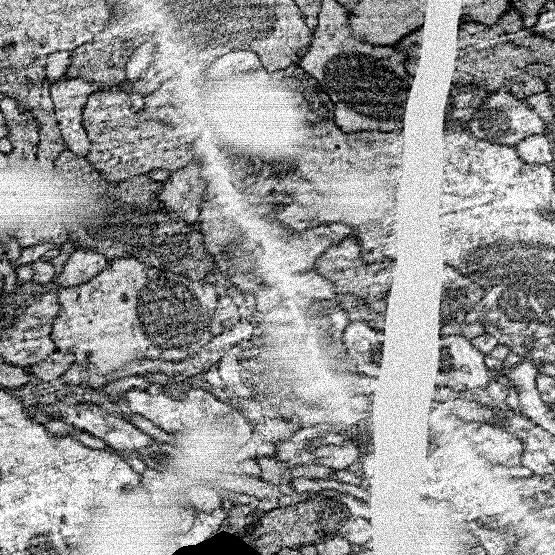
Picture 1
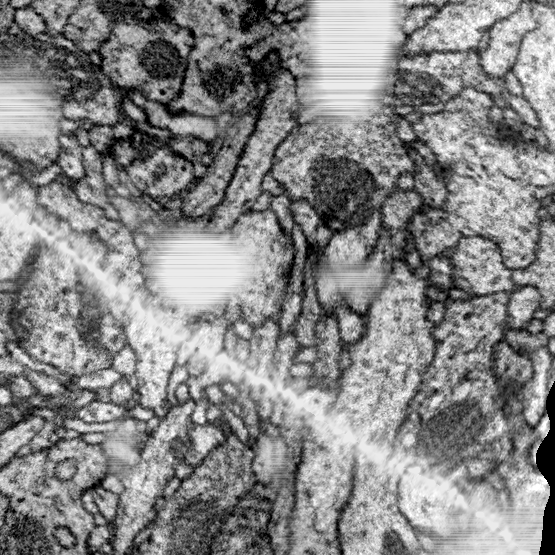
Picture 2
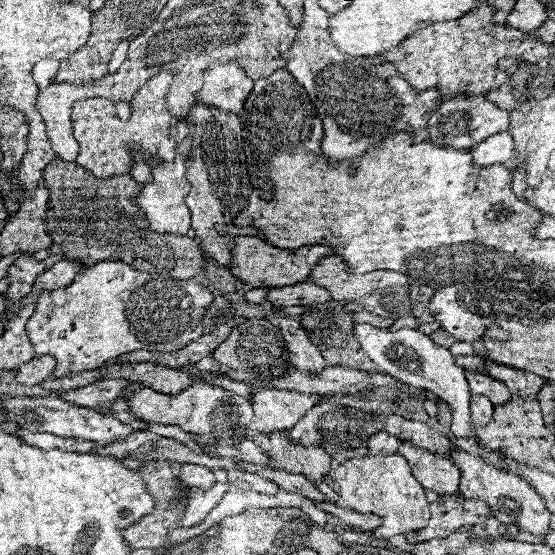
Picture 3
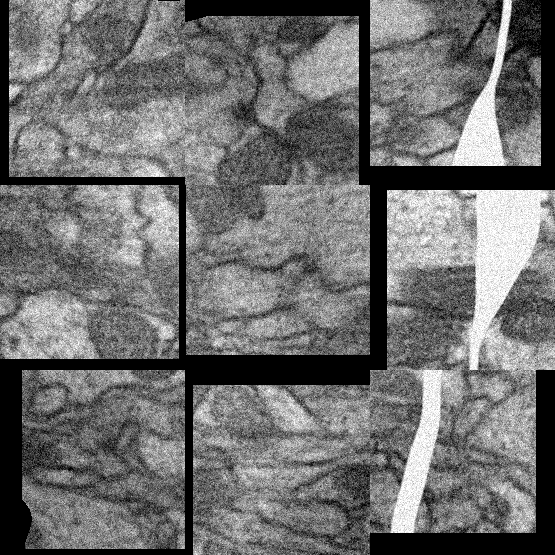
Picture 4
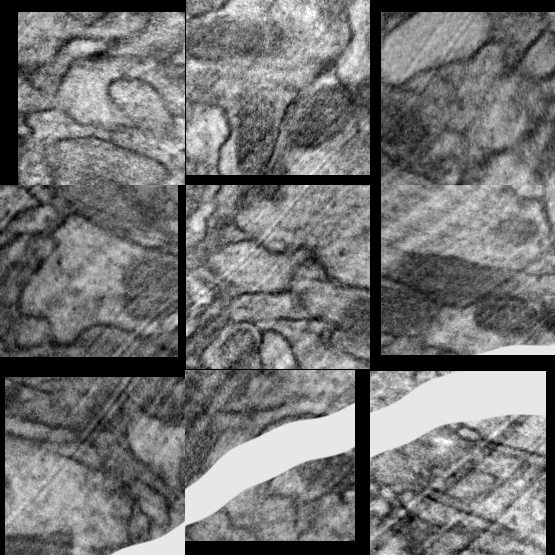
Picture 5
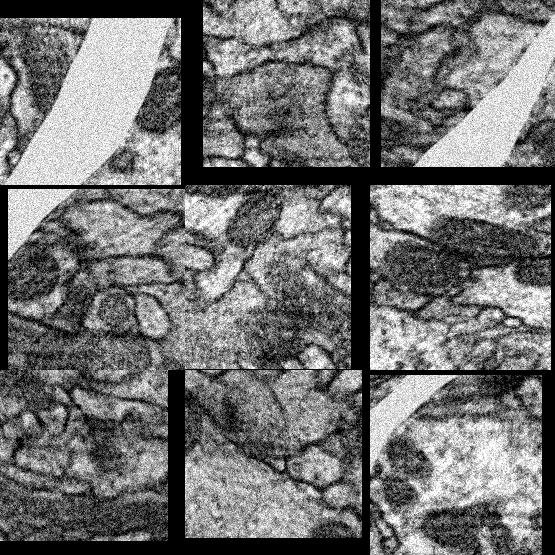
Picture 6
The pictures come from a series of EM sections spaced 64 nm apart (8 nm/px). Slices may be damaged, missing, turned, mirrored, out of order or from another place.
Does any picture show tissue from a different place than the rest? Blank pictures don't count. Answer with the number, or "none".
2

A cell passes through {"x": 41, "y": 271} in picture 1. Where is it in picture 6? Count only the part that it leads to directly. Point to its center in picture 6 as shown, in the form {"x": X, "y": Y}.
{"x": 388, "y": 3}

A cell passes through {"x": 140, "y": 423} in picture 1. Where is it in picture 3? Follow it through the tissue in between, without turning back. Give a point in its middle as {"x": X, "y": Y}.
{"x": 171, "y": 431}

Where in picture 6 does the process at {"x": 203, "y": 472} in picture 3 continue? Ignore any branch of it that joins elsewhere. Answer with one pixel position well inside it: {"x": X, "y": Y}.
{"x": 193, "y": 258}

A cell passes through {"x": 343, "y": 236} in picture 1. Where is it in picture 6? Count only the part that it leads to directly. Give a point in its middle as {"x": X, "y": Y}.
{"x": 104, "y": 229}

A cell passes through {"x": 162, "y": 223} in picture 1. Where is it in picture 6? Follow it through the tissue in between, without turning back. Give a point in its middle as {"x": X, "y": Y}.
{"x": 278, "y": 99}

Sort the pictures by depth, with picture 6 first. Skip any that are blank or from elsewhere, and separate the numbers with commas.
6, 5, 4, 3, 1

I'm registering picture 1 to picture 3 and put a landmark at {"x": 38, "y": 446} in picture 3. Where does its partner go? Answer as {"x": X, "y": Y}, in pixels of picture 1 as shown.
{"x": 52, "y": 439}

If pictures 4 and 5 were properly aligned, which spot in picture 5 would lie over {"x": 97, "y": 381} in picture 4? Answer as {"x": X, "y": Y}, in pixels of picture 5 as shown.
{"x": 82, "y": 316}

